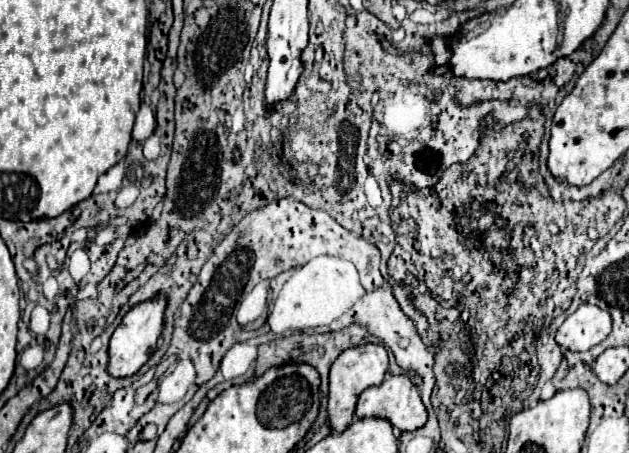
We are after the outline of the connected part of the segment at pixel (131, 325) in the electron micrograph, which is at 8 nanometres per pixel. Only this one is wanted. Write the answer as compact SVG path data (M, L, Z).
M156 294L150 300L138 302L136 306L132 306L126 316L122 318L120 326L114 330L112 338L110 338L110 364L108 364L108 372L112 372L112 376L130 376L136 374L142 364L148 362L148 358L154 354L156 350L156 342L162 336L164 330L164 310L166 310L166 296L164 294Z

